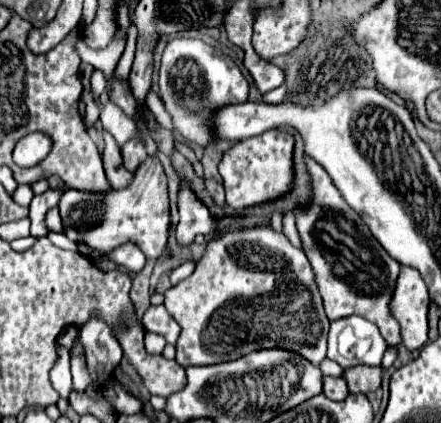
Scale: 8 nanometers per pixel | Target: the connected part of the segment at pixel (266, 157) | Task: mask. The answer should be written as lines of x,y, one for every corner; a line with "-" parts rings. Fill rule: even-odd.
269,129
257,137
235,143
225,151
219,163
219,175
223,177
227,205
241,213
247,207
277,201
293,189
293,147
295,137
283,129

